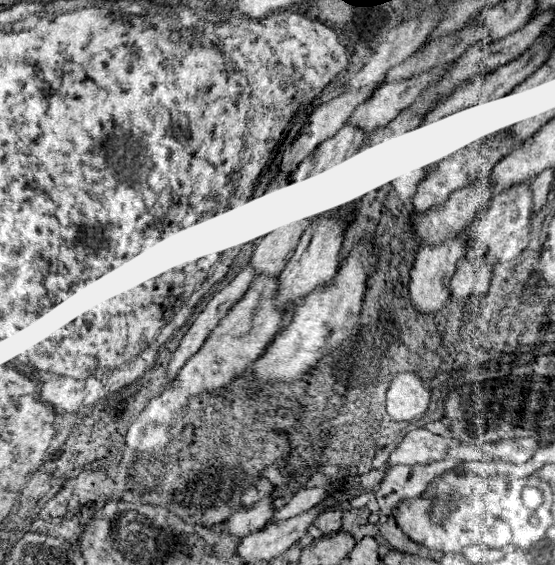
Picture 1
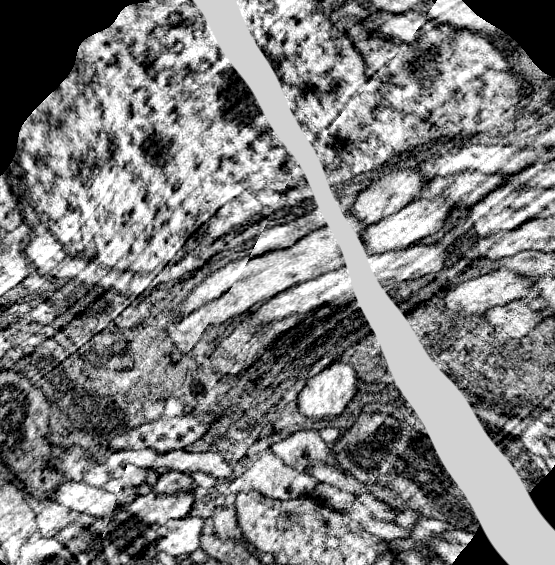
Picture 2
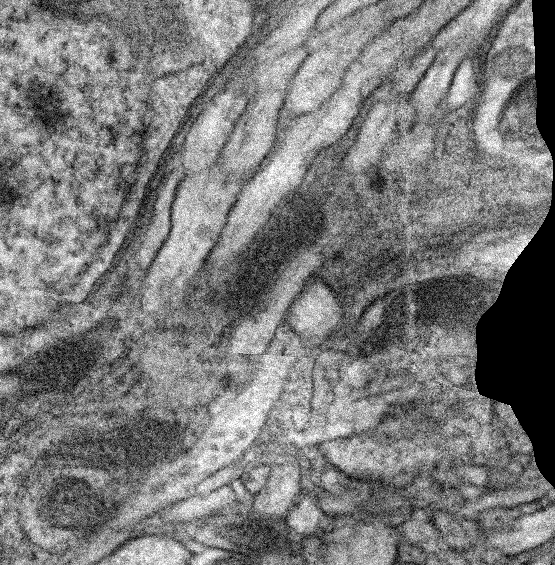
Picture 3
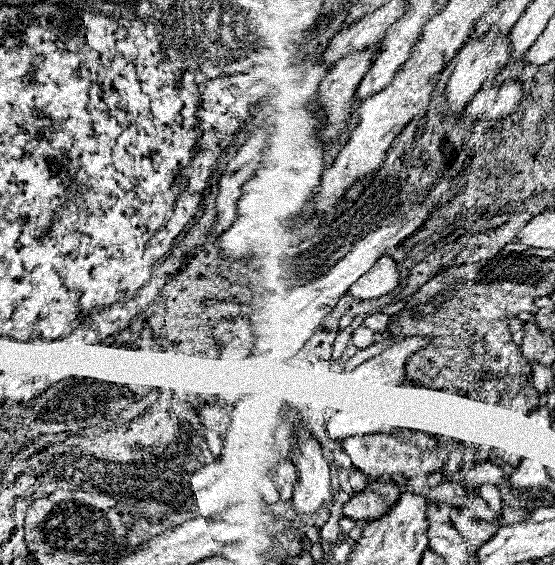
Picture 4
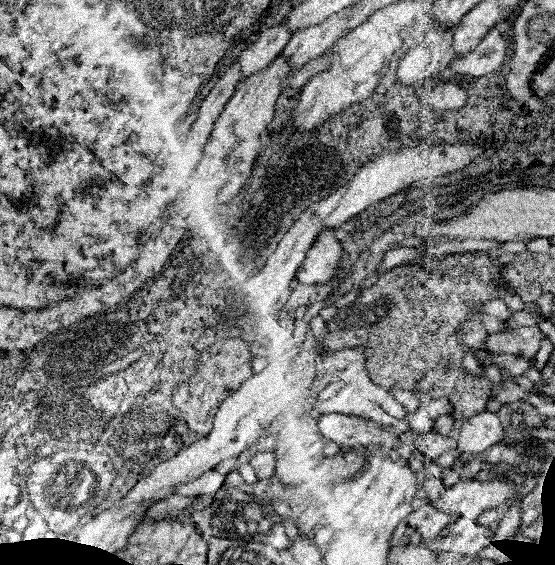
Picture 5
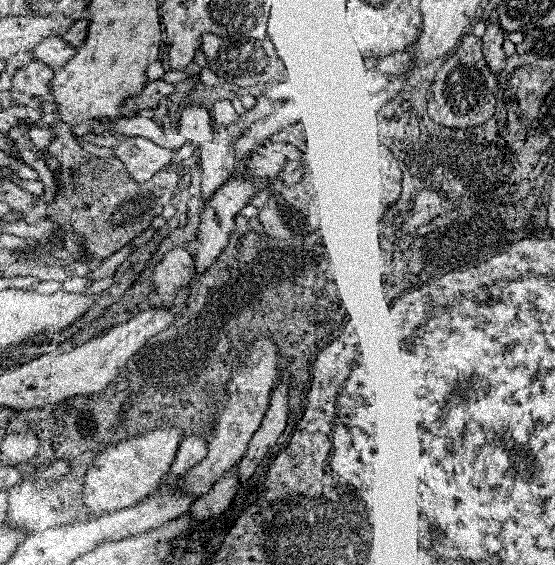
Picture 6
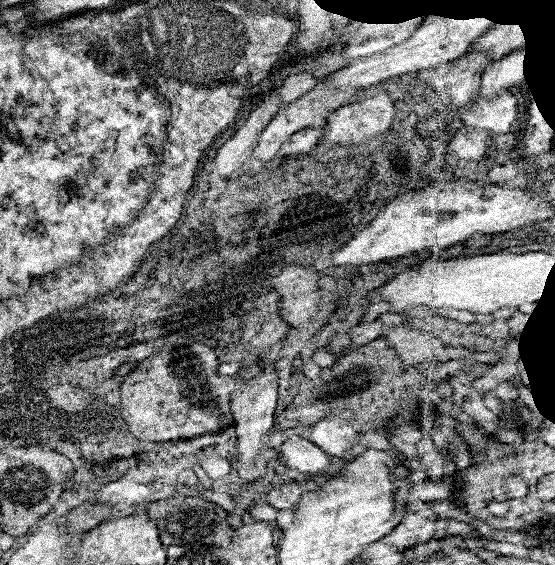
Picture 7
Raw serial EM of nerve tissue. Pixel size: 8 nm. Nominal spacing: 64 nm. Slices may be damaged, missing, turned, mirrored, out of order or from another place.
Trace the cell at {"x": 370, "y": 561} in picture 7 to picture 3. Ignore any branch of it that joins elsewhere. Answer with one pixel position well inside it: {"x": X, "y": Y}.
{"x": 443, "y": 563}

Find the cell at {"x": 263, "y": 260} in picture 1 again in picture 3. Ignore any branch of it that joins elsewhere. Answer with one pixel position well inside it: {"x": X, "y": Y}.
{"x": 215, "y": 124}

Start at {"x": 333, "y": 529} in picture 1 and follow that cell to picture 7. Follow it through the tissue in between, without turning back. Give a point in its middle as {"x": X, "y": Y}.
{"x": 217, "y": 468}

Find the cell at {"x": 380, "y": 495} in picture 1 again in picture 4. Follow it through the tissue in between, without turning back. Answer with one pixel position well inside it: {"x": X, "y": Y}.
{"x": 363, "y": 340}

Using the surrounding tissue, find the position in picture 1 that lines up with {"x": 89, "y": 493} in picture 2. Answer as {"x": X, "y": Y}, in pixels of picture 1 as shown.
{"x": 257, "y": 539}

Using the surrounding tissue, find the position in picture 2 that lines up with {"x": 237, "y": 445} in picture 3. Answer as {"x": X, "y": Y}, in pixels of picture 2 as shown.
{"x": 169, "y": 441}

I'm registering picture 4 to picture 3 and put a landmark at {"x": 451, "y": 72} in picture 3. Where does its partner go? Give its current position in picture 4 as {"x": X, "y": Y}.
{"x": 541, "y": 24}

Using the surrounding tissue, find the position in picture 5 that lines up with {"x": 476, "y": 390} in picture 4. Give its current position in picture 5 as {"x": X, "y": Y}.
{"x": 431, "y": 399}

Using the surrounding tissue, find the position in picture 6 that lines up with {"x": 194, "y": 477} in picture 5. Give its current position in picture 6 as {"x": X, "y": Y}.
{"x": 281, "y": 98}

